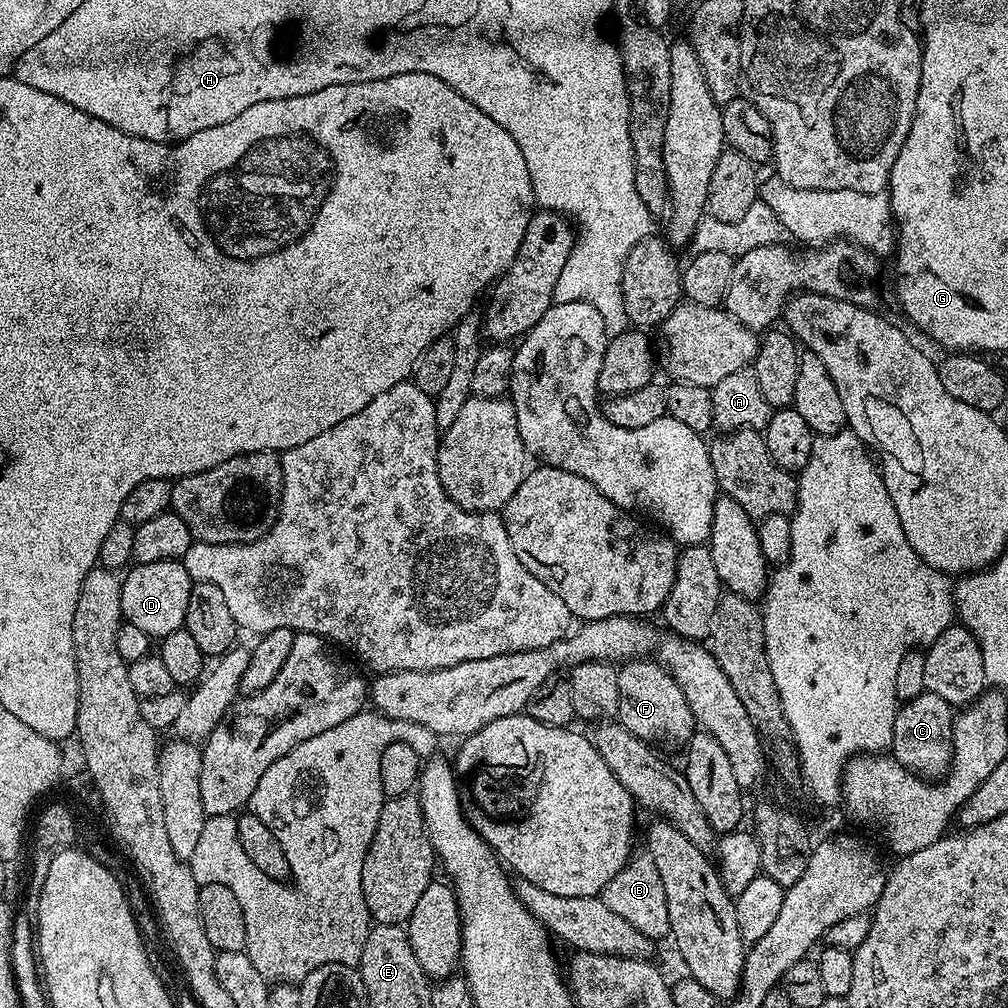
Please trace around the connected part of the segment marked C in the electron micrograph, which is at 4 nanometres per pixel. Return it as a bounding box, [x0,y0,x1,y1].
[890,690,953,778]

